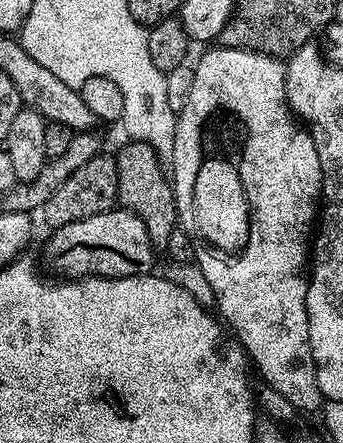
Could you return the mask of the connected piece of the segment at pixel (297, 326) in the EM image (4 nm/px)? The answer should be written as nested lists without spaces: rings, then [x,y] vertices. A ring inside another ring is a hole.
[[[214,46],[211,52],[206,52],[202,57],[199,58],[198,64],[193,65],[194,77],[192,78],[192,90],[188,90],[188,102],[184,102],[184,110],[177,113],[176,123],[174,125],[174,158],[172,161],[172,183],[174,186],[174,197],[176,198],[176,206],[178,207],[178,222],[181,231],[185,232],[191,245],[193,255],[198,256],[198,260],[202,263],[202,276],[206,279],[208,287],[214,291],[214,296],[218,299],[218,312],[217,315],[221,317],[227,325],[231,324],[238,333],[236,333],[236,339],[239,344],[242,345],[246,350],[247,357],[258,367],[258,372],[261,379],[268,385],[272,386],[277,393],[281,394],[292,404],[294,409],[299,413],[302,412],[314,412],[317,413],[319,409],[323,407],[324,397],[320,386],[318,385],[318,379],[316,378],[316,366],[314,359],[312,358],[312,346],[310,345],[310,331],[308,330],[308,310],[306,309],[306,285],[308,283],[308,261],[312,256],[312,229],[315,227],[314,216],[319,215],[320,212],[320,197],[322,195],[322,171],[320,170],[320,154],[316,154],[316,146],[314,145],[314,139],[310,137],[309,131],[305,127],[300,126],[299,121],[296,119],[293,112],[290,110],[290,103],[286,101],[286,66],[281,59],[273,56],[266,56],[264,53],[251,52],[248,49],[236,49],[236,48],[225,48],[221,46]]]

